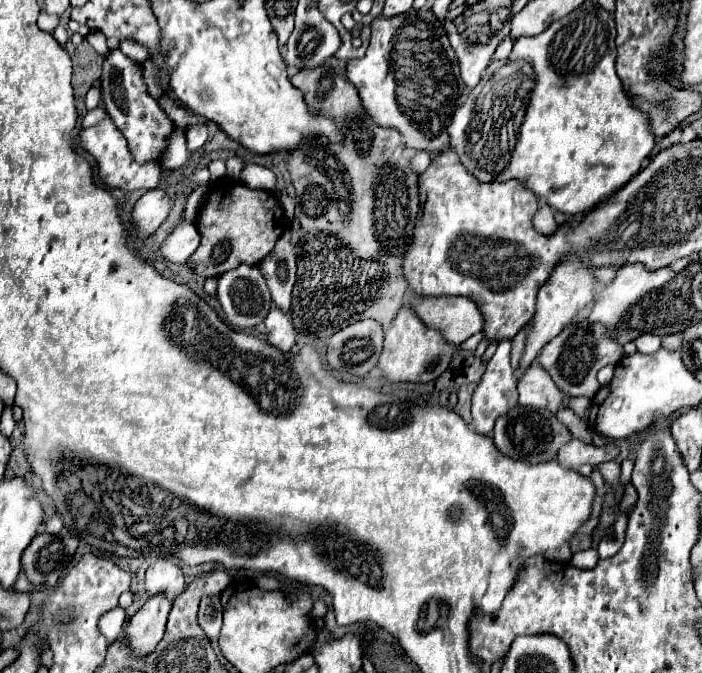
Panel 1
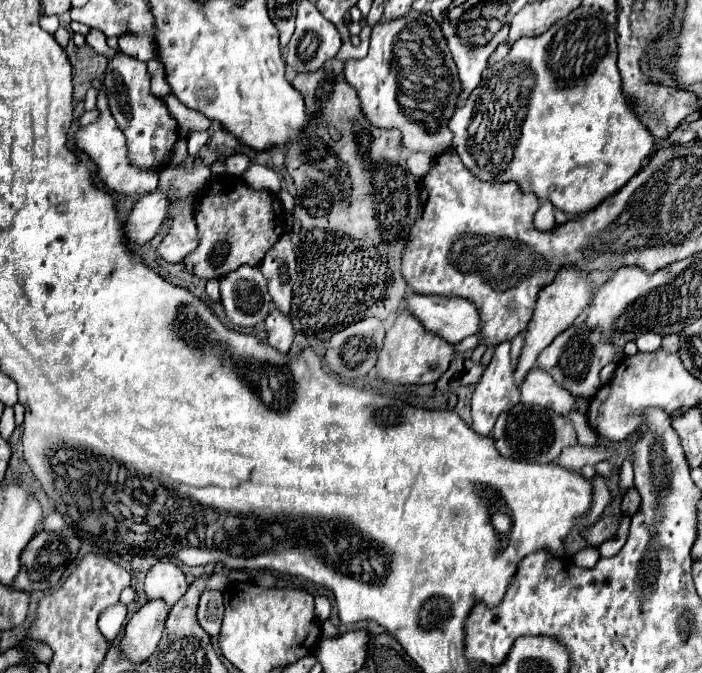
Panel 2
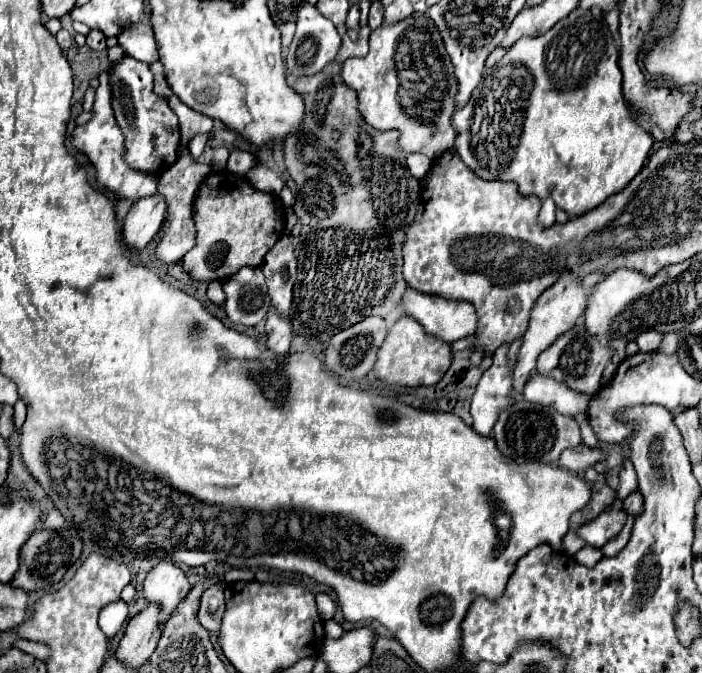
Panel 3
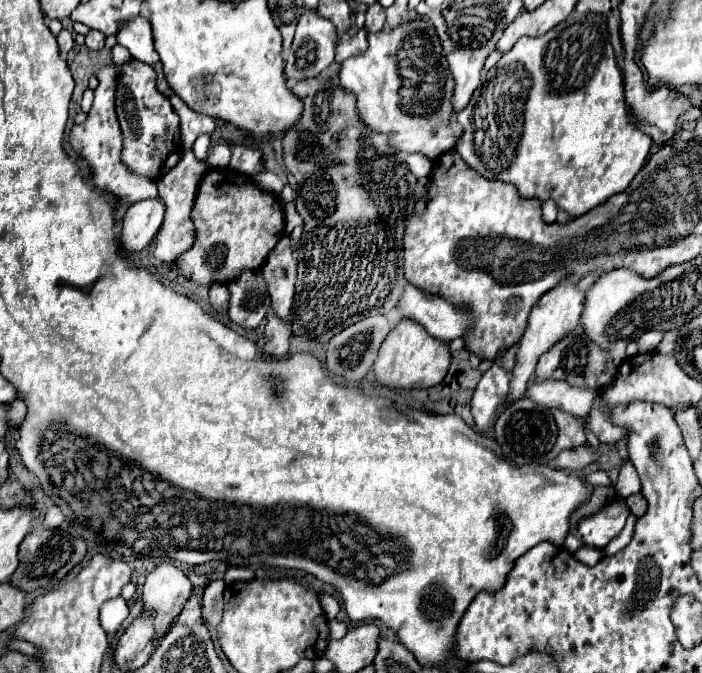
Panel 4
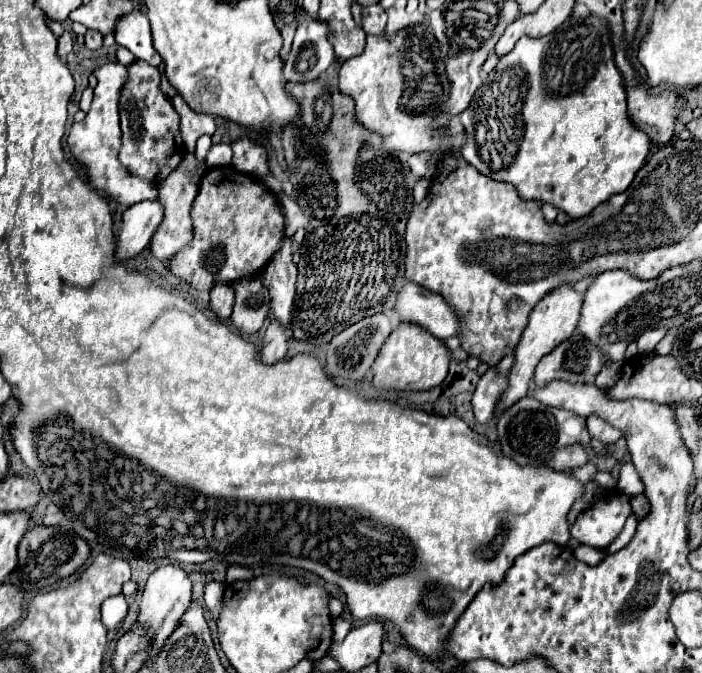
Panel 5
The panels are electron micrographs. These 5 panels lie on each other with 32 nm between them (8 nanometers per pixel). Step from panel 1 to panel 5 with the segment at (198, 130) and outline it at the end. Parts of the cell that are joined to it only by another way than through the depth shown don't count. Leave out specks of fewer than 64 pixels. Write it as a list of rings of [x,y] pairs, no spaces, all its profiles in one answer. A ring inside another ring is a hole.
[[[200,136],[200,138],[198,138],[198,142],[196,142],[196,152],[194,152],[194,154],[196,154],[196,158],[198,158],[200,162],[206,158],[210,146],[212,146],[210,136]]]

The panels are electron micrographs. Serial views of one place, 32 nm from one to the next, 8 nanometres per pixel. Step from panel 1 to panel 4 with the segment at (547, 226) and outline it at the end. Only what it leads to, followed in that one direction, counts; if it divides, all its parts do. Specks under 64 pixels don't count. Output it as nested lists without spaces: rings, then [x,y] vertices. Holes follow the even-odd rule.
[[[546,200],[546,202],[542,204],[542,220],[544,220],[546,224],[556,222],[556,212],[558,212],[558,208],[556,208],[556,204],[554,204],[552,200]]]

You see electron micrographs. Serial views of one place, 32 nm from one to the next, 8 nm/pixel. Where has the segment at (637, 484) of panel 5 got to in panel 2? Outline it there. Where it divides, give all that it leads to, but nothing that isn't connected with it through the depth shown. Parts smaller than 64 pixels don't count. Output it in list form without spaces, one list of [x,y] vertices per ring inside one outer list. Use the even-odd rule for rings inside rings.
[[[624,460],[622,468],[620,468],[620,488],[628,490],[632,486],[632,462]]]

